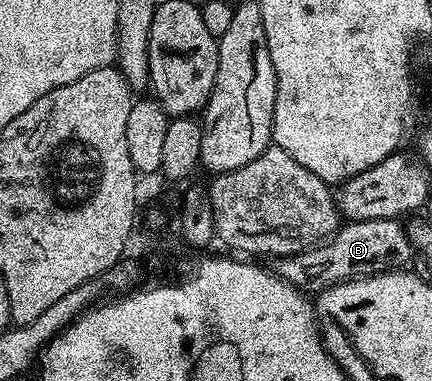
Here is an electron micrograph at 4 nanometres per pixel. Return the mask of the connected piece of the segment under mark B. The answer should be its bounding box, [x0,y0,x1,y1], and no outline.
[276,219,412,295]

